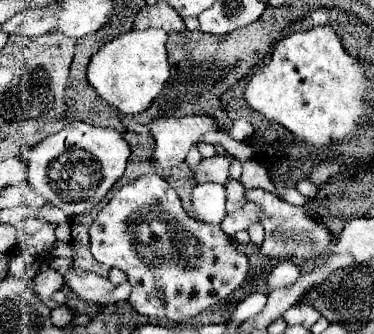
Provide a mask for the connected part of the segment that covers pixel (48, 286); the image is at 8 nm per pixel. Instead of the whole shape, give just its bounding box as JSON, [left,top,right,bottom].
[34,268,64,310]

